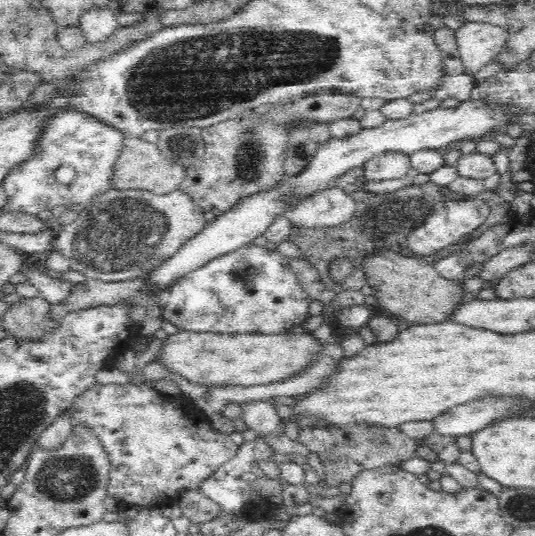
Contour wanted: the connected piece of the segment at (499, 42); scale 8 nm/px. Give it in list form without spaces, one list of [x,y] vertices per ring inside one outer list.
[[[467,21],[456,37],[465,73],[475,75],[492,60],[498,60],[507,47],[510,31],[499,25]]]

